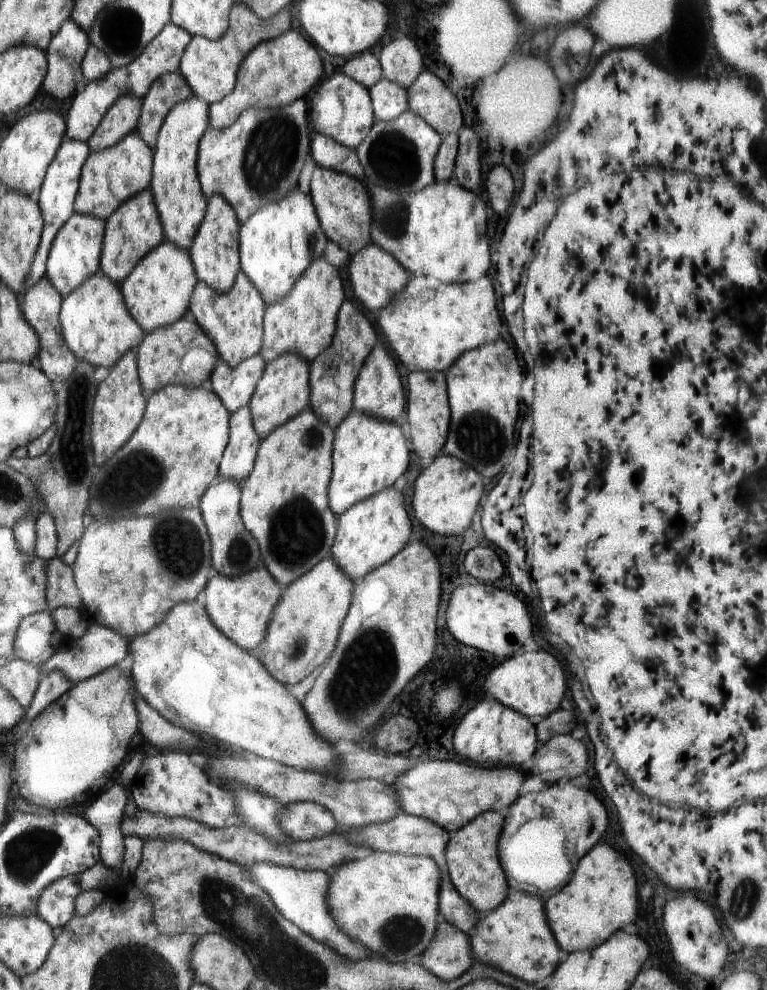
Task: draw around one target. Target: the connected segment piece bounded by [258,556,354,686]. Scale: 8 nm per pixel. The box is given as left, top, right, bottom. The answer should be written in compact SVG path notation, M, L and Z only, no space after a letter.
M331 556L283 587L261 644L262 655L258 658L274 680L284 686L296 684L322 668L335 649L352 600L353 587L354 582L341 572Z

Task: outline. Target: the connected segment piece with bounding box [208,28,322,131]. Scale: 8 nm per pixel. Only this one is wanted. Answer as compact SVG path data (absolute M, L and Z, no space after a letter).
M290 28L290 30L276 37L274 40L264 41L256 46L243 60L237 74L234 92L225 96L221 101L209 105L209 127L212 127L216 131L223 131L225 128L231 127L236 122L236 119L249 108L283 107L296 99L305 99L308 92L316 86L316 82L320 80L321 76L322 61L315 46L308 39L304 39L298 32Z

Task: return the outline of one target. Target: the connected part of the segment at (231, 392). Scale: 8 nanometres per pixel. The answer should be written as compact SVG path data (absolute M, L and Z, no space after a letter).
M258 353L232 368L222 358L217 359L211 376L213 390L231 415L239 408L249 406L252 395L262 378L266 363Z

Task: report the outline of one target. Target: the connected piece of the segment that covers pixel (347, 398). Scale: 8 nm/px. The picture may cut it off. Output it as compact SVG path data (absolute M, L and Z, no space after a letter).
M344 299L338 311L333 341L329 348L310 364L309 373L311 388L309 408L333 430L336 430L353 410L353 388L356 377L376 342L378 338L372 324L356 308L354 302Z

